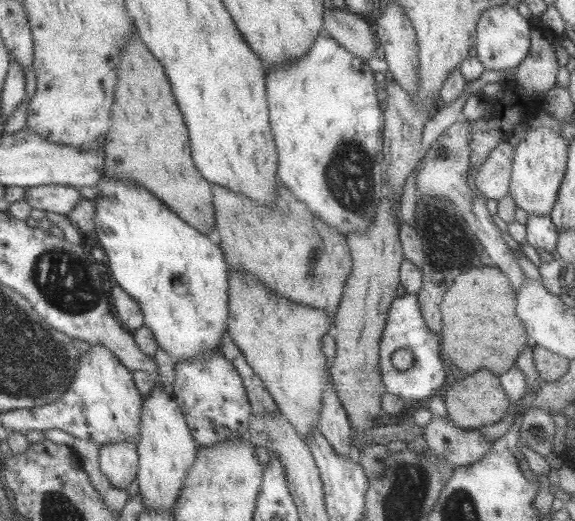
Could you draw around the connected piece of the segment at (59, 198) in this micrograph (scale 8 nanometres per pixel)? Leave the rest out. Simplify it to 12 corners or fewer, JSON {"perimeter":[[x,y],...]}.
{"perimeter":[[26,187],[23,201],[33,213],[65,215],[81,194],[78,187]]}

